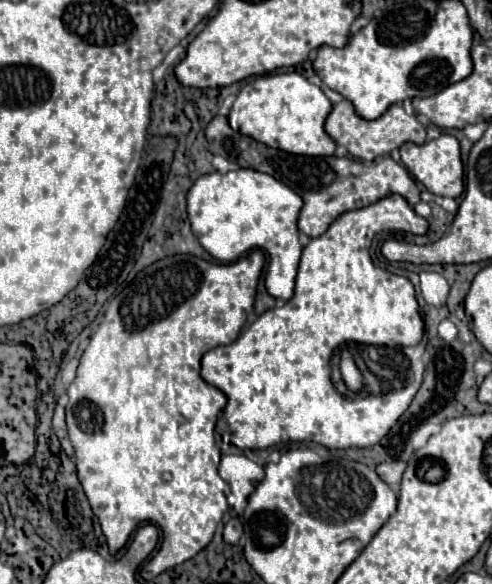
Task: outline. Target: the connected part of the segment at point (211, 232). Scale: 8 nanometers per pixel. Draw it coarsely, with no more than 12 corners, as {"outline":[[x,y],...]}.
{"outline":[[250,168],[188,192],[204,250],[268,252],[266,290],[290,300],[302,198]]}

